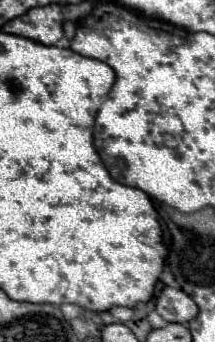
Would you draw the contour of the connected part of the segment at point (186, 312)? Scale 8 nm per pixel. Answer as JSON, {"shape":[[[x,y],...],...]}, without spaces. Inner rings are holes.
{"shape":[[[163,288],[155,300],[157,314],[167,322],[187,324],[197,316],[197,304],[179,288]]]}

